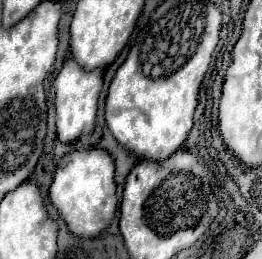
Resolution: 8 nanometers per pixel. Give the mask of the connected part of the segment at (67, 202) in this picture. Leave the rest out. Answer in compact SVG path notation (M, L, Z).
M102 148L74 150L66 154L54 174L50 186L50 200L66 220L68 230L80 238L98 236L114 218L116 212L116 184L114 184L114 162Z

